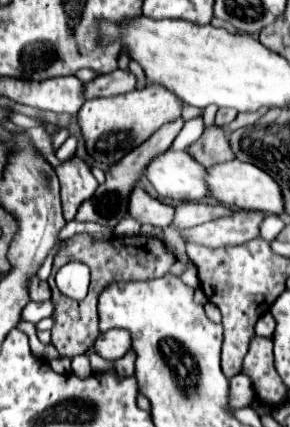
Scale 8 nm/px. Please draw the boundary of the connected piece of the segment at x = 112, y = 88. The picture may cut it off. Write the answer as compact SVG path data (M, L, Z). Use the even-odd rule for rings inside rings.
M112 71L106 75L98 75L96 79L84 83L84 99L96 99L96 97L114 97L120 93L132 91L136 85L136 77L128 71Z

